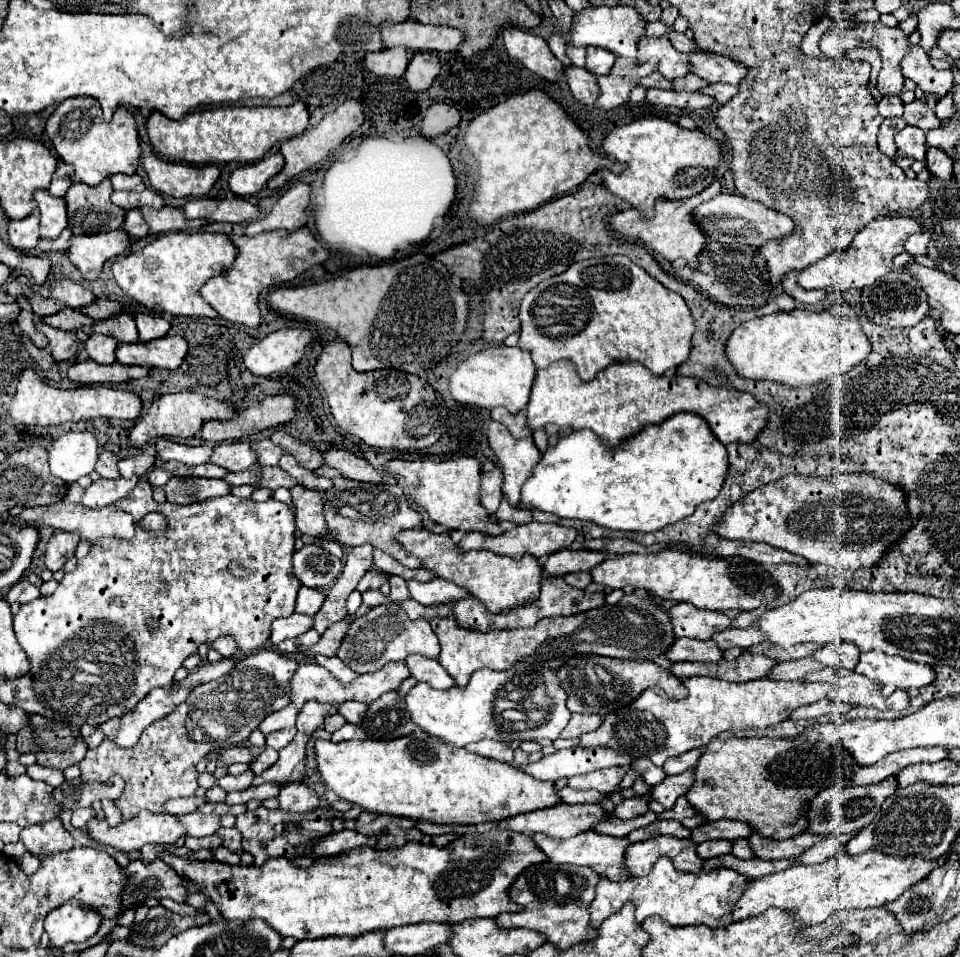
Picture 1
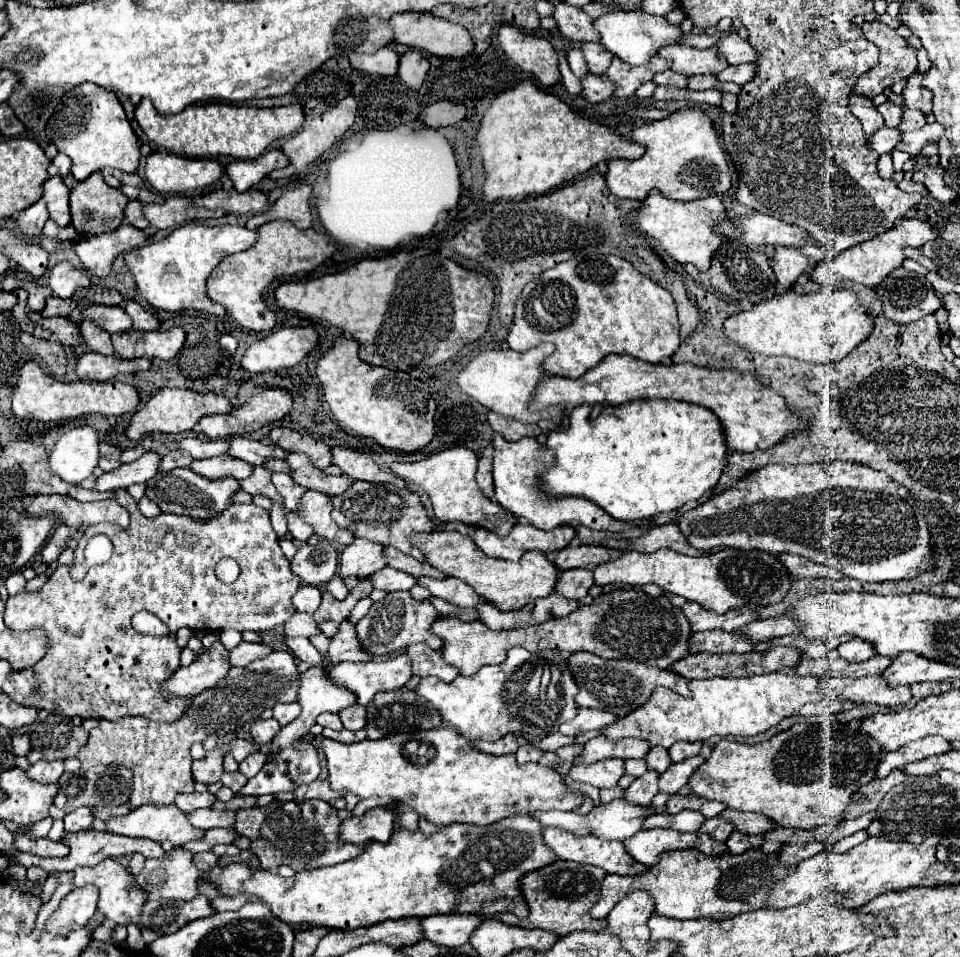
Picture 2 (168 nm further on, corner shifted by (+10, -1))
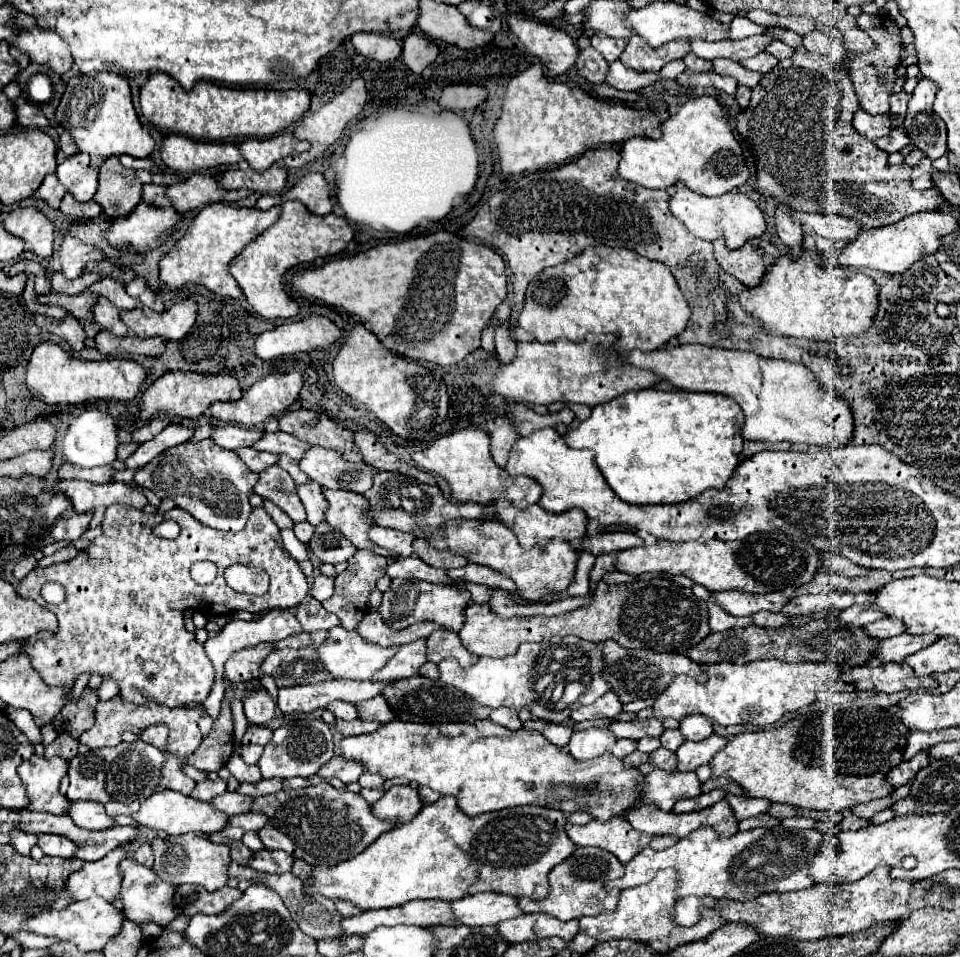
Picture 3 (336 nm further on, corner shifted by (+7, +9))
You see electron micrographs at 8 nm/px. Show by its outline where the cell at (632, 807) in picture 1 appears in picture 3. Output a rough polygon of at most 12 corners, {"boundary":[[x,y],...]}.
{"boundary":[[665,747],[651,753],[649,763],[673,771],[677,755]]}

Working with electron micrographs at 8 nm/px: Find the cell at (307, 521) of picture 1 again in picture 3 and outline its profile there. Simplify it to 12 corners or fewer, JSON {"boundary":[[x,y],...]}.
{"boundary":[[323,491],[327,523],[357,547],[389,561],[397,553],[369,539],[369,501],[353,491]]}

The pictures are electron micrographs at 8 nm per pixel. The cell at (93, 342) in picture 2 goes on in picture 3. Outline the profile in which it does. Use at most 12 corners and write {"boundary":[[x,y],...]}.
{"boundary":[[99,297],[93,317],[115,335],[127,335],[117,307]]}

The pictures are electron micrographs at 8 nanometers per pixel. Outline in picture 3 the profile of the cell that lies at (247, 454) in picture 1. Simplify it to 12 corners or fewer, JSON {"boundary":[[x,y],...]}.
{"boundary":[[263,433],[253,447],[301,459],[311,445],[293,435]]}

